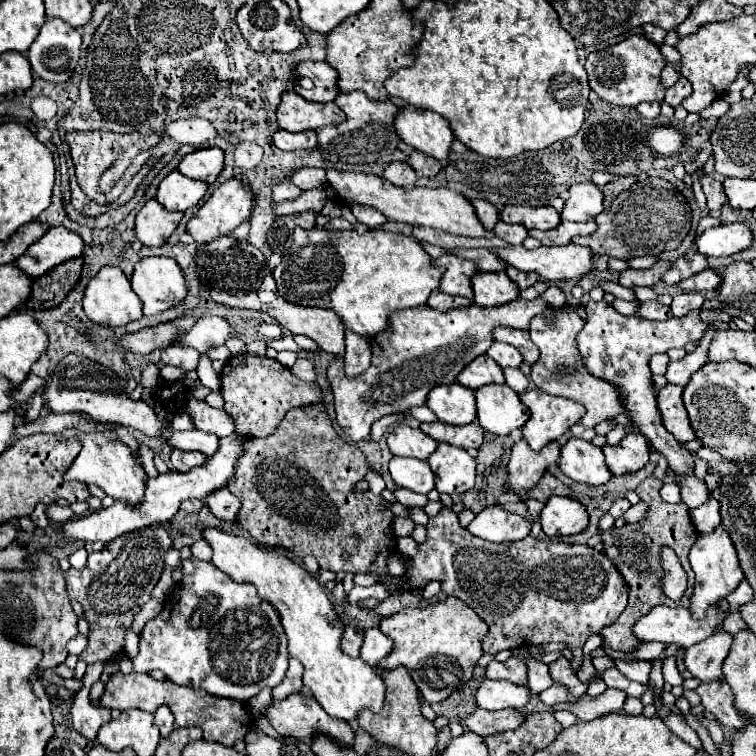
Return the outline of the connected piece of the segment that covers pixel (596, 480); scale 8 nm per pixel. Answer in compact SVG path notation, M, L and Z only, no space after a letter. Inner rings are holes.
M570 438L562 446L560 470L574 482L584 484L606 484L612 474L604 464L604 454L592 442Z

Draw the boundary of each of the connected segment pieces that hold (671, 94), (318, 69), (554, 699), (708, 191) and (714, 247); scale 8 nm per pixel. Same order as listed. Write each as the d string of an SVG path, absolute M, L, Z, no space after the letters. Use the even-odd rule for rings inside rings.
M680 76L678 82L666 90L666 98L664 98L664 102L670 104L672 108L676 108L676 106L690 94L690 90L692 90L692 86L688 84L688 80L686 80L684 76Z
M300 62L294 68L294 92L312 102L330 102L338 96L336 70L326 62ZM308 78L310 86L302 86L300 80Z
M554 682L548 690L540 692L538 698L540 698L544 704L548 704L548 706L562 704L562 702L570 702L570 704L576 704L576 702L578 702L578 698L576 698L574 694L570 694L570 690L568 690L564 684L560 684L560 682Z
M702 176L702 190L704 190L706 198L708 198L708 210L712 214L718 214L720 208L724 206L724 202L726 202L726 194L724 194L722 182L712 180L710 176Z
M744 222L720 224L696 236L696 248L706 256L730 256L750 248L754 236Z

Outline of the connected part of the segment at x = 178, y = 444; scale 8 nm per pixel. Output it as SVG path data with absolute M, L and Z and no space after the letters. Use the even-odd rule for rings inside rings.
M190 430L190 432L174 432L170 434L170 444L180 450L200 450L206 456L212 456L220 448L220 440L212 434Z

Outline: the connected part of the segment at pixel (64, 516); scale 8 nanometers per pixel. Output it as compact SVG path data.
M50 504L48 506L48 518L58 522L58 524L66 524L68 520L74 518L74 512L72 512L72 508L62 508L58 504Z

